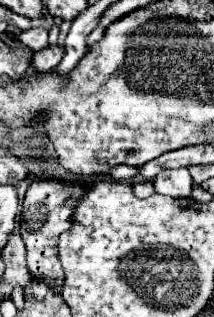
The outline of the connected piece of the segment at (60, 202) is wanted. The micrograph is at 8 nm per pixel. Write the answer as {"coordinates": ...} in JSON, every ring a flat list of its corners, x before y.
{"coordinates":[[45,179,45,181,35,181,29,187,25,201,23,201,21,237,27,247,27,269,31,271,33,277,55,281,51,285,57,289,63,285,63,267,57,257,57,241,59,241,59,235,71,227,73,209,81,193,83,189,79,185,61,185,61,181]]}

